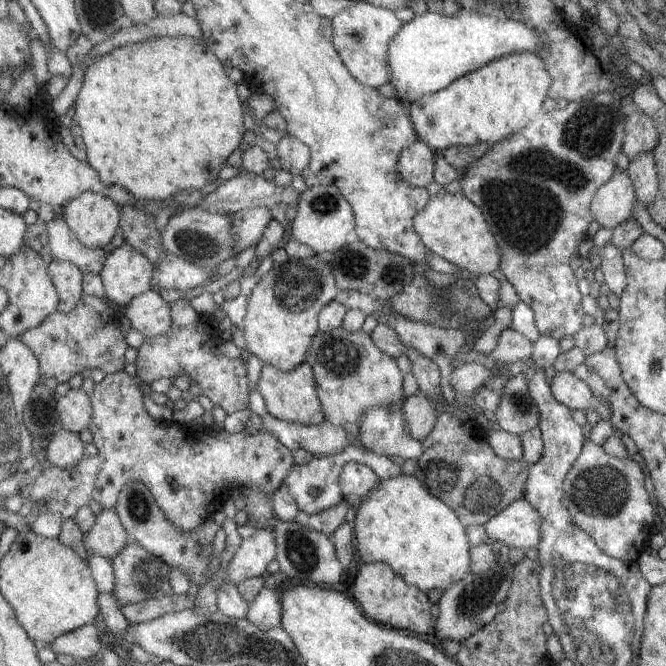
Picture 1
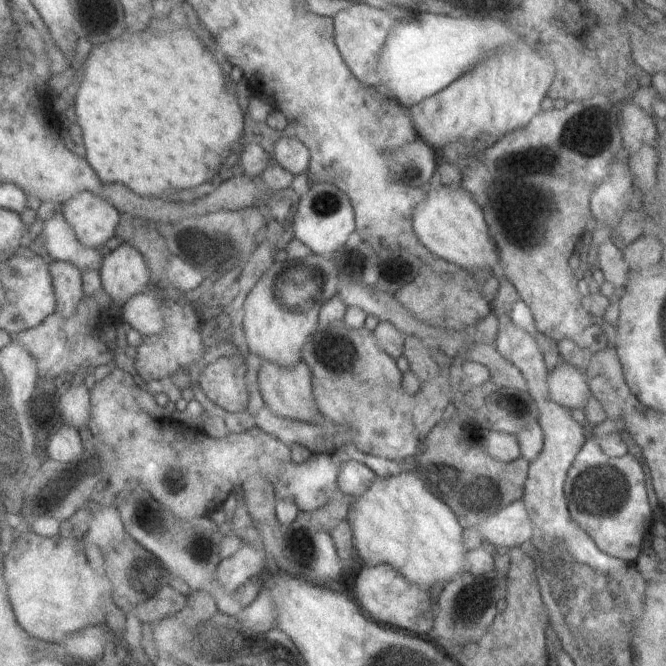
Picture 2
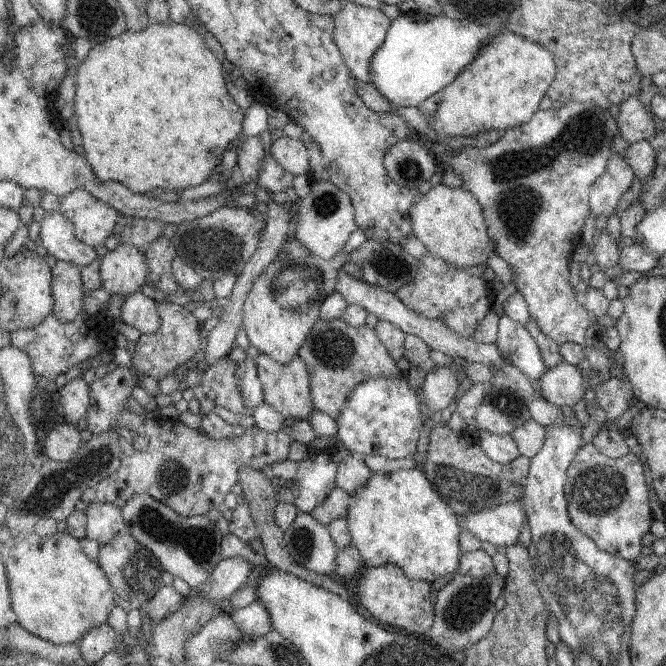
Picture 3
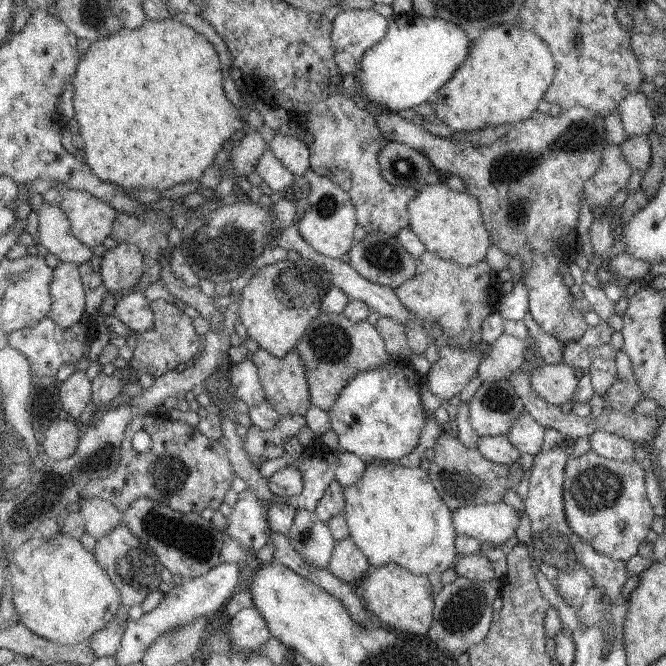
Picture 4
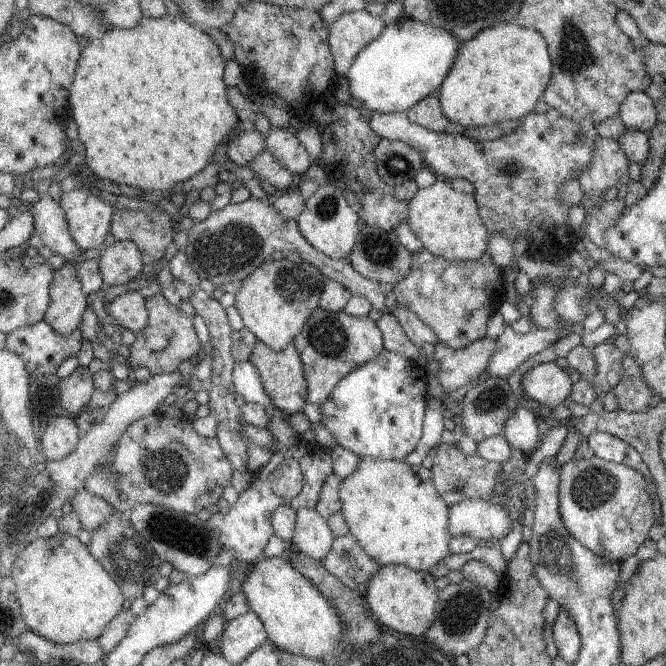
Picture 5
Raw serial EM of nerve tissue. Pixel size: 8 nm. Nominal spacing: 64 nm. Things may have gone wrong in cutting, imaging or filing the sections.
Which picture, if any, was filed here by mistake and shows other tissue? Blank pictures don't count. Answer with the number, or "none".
none

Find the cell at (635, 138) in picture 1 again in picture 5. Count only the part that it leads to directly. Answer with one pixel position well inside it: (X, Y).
(637, 112)

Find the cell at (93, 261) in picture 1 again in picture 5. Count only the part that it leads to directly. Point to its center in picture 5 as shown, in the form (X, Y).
(50, 222)

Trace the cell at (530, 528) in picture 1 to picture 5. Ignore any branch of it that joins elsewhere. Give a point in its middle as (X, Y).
(481, 521)

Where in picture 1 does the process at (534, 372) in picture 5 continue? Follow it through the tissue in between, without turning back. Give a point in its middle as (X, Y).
(567, 388)

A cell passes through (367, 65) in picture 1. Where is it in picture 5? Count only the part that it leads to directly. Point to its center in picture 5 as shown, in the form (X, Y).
(349, 35)

